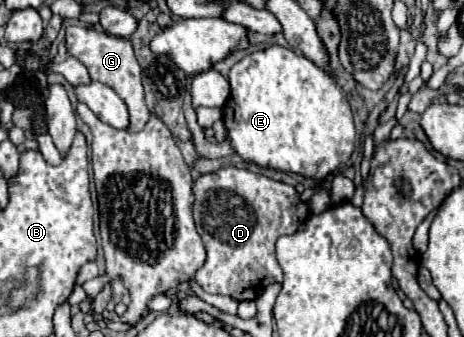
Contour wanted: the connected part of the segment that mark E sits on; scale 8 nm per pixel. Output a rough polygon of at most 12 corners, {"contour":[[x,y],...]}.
{"contour":[[279,45],[231,67],[229,143],[321,185],[357,133],[341,85]]}

